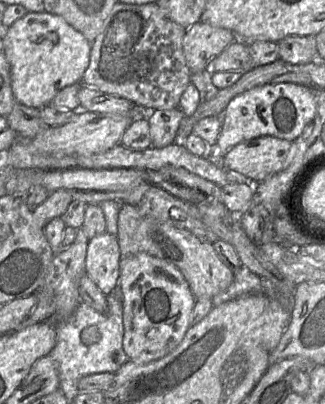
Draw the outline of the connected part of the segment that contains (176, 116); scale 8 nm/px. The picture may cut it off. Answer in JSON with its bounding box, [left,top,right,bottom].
[147,107,184,148]

